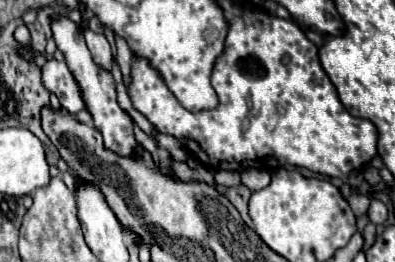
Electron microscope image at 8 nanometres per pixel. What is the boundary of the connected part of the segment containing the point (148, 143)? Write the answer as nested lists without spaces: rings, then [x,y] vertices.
[[[132,120],[133,122],[133,128],[135,132],[135,138],[136,140],[141,143],[152,155],[152,158],[154,159],[154,162],[157,167],[160,166],[159,161],[159,149],[156,144],[156,142],[151,139],[149,136],[147,136],[138,126],[137,123]]]

